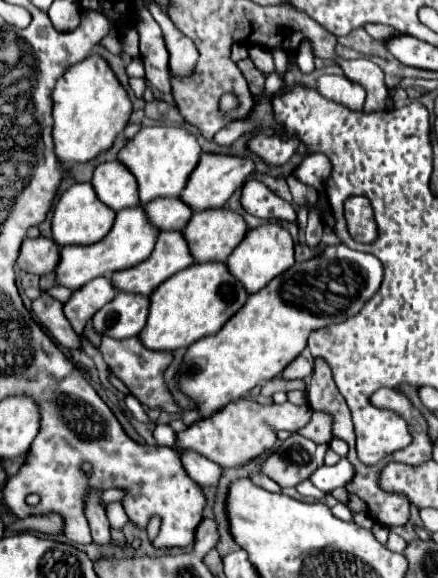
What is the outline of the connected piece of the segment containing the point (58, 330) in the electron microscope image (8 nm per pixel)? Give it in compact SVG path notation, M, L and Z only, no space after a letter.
M38 296L32 302L32 314L36 316L38 324L48 330L62 346L66 348L80 348L80 340L78 334L72 330L72 326L68 324L64 312L62 312L62 302L52 298L52 296Z

